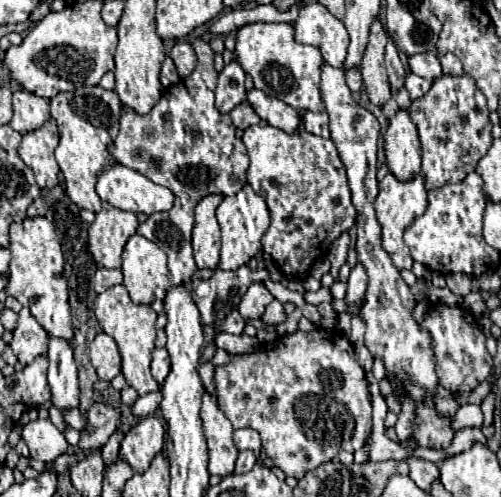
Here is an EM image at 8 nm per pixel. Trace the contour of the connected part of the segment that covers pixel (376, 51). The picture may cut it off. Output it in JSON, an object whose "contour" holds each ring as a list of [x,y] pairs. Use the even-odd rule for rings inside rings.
{"contour":[[[376,17],[374,23],[370,25],[370,41],[366,45],[366,53],[362,59],[362,79],[364,79],[364,89],[370,95],[370,101],[374,105],[384,105],[392,93],[388,87],[388,75],[384,67],[384,47],[388,43],[388,33],[382,25],[382,21]]]}

